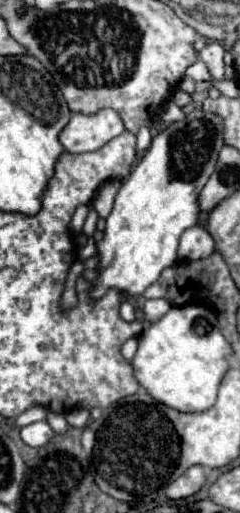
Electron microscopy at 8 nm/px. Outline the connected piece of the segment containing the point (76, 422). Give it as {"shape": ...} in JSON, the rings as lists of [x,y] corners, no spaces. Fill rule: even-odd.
{"shape":[[[74,407],[74,409],[66,411],[66,421],[68,421],[70,427],[84,429],[90,421],[90,411],[86,407]]]}

